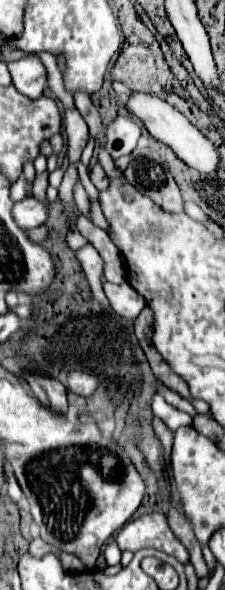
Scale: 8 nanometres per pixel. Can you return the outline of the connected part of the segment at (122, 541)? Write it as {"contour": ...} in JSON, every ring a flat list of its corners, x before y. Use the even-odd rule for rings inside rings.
{"contour":[[146,513,138,519,128,521,116,535,116,543,120,551,140,551,144,547,154,547,176,557,182,565,190,561,188,549,178,541,178,537,170,531,168,519,164,513]]}

